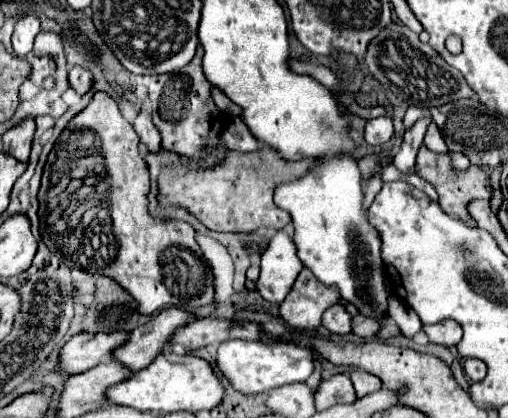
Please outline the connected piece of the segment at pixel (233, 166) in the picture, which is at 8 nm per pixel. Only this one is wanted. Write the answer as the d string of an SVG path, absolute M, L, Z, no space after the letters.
M264 148L260 152L252 154L240 154L240 152L226 152L226 160L214 168L214 170L204 170L204 172L192 172L182 166L172 166L164 168L160 174L160 202L164 206L182 206L190 210L206 228L214 232L256 232L260 226L262 228L276 228L282 230L290 222L290 214L274 204L274 190L278 184L284 184L288 180L302 178L316 166L314 158L304 158L300 162L286 162L278 158L278 154L272 148Z

